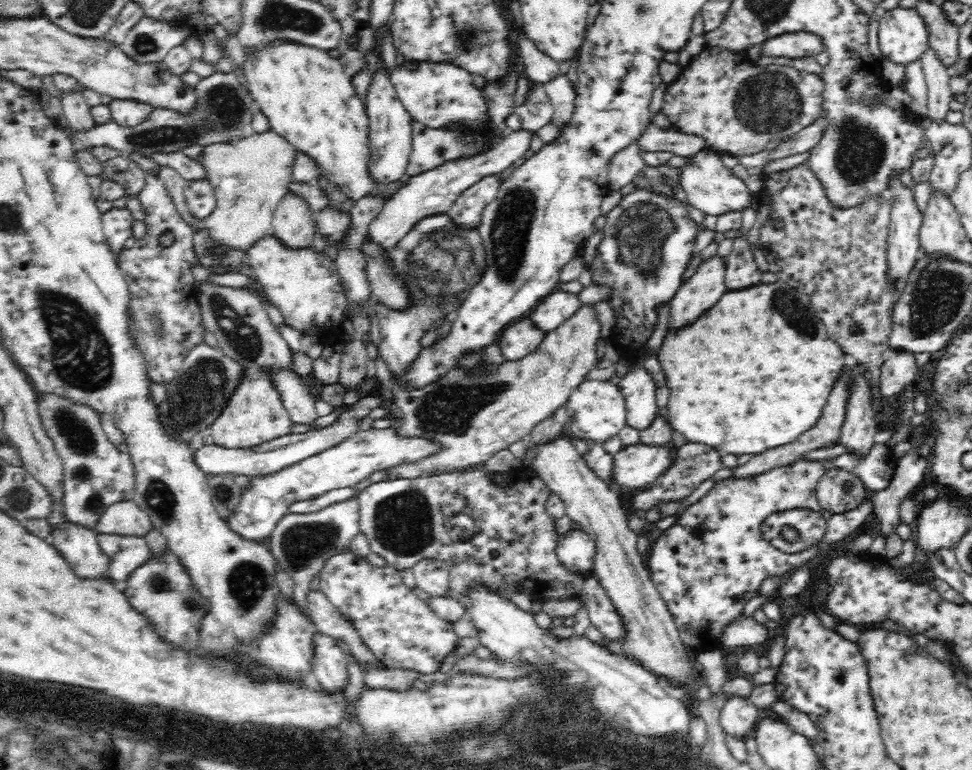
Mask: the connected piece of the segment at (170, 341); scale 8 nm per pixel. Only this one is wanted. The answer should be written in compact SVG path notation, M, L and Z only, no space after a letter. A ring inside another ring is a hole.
M144 172L144 186L137 198L146 211L143 220L147 233L128 250L118 252L117 261L131 292L129 314L133 338L146 355L149 379L169 383L181 370L184 359L199 343L204 342L205 330L200 322L197 283L191 268L199 264L193 245L194 228L185 222L156 174ZM164 232L174 234L172 246L162 246L158 238Z

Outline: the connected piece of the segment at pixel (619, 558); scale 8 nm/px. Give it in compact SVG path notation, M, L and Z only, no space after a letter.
M564 430L548 442L532 444L532 447L536 446L536 458L530 471L562 499L568 519L579 524L580 529L595 540L597 550L591 575L612 599L616 611L622 615L627 630L621 642L623 650L658 678L664 676L676 681L678 685L688 687L700 684L700 678L684 678L686 674L692 674L692 667L684 657L683 640L666 601L651 580L649 568L643 563L642 542L628 527L628 513L621 507L620 492L613 491L610 484L604 482L587 465L583 455L572 446L572 439Z

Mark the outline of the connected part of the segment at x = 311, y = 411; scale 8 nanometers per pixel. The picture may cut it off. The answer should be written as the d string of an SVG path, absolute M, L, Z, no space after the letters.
M266 368L271 369L271 378L273 378L273 383L275 386L277 386L278 392L281 394L281 399L283 402L283 405L286 407L286 410L289 412L289 417L293 420L296 424L304 424L308 425L310 427L310 430L312 429L321 429L324 426L317 426L315 424L316 419L319 417L316 413L316 406L314 405L314 397L311 394L311 389L308 385L305 385L303 381L301 380L301 376L298 373L294 373L294 371L286 371L286 369L272 369L272 368Z

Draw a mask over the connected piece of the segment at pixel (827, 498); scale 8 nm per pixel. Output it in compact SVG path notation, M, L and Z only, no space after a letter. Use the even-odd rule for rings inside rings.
M830 468L817 482L817 499L822 508L840 513L858 508L863 502L870 501L876 490L865 488L863 482L845 468ZM845 483L850 486L845 488Z

